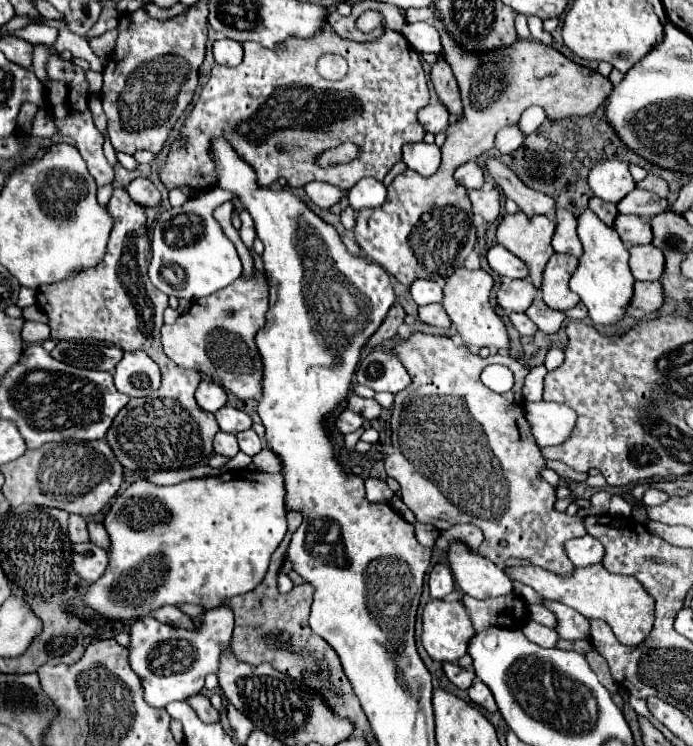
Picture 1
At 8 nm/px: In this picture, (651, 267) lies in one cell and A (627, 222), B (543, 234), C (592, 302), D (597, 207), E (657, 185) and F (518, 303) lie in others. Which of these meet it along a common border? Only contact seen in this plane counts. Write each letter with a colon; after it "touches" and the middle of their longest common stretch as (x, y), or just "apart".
A: touches (639, 244)
B: apart
C: touches (629, 266)
D: apart
E: apart
F: apart

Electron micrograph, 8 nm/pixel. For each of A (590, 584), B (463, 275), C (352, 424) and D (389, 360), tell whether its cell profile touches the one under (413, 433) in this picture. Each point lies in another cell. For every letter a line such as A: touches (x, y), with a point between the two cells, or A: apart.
A: touches (551, 570)
B: touches (467, 346)
C: apart
D: touches (404, 368)

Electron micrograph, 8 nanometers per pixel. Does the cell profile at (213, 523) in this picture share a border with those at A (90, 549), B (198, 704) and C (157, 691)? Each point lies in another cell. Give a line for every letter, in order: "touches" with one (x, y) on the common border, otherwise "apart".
A: touches (104, 569)
B: apart
C: touches (139, 618)

